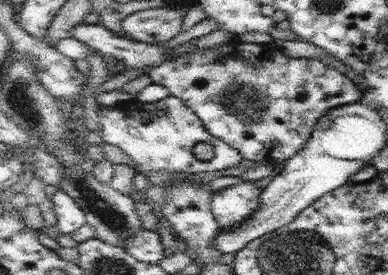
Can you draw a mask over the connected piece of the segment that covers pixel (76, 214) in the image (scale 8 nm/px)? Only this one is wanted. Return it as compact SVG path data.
M60 189L52 200L55 204L58 223L56 229L62 234L73 235L88 225L87 210L84 210L76 198Z

